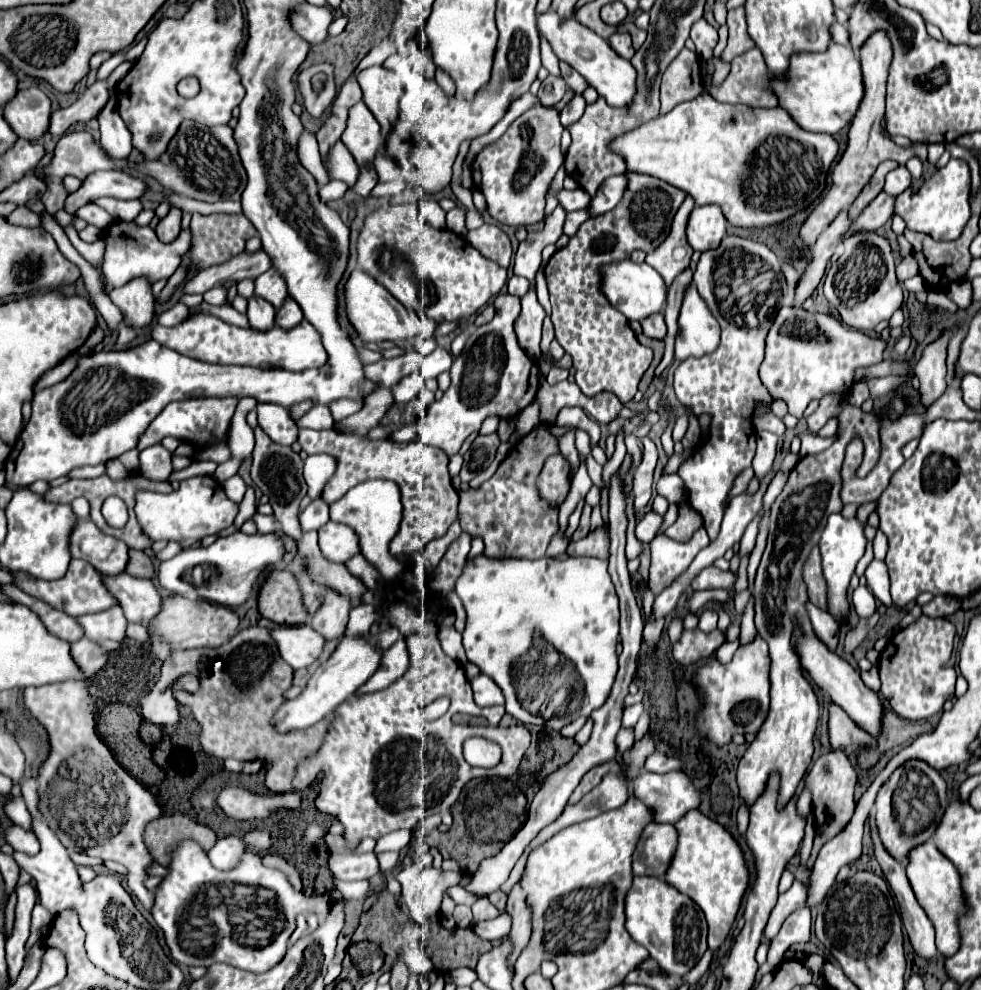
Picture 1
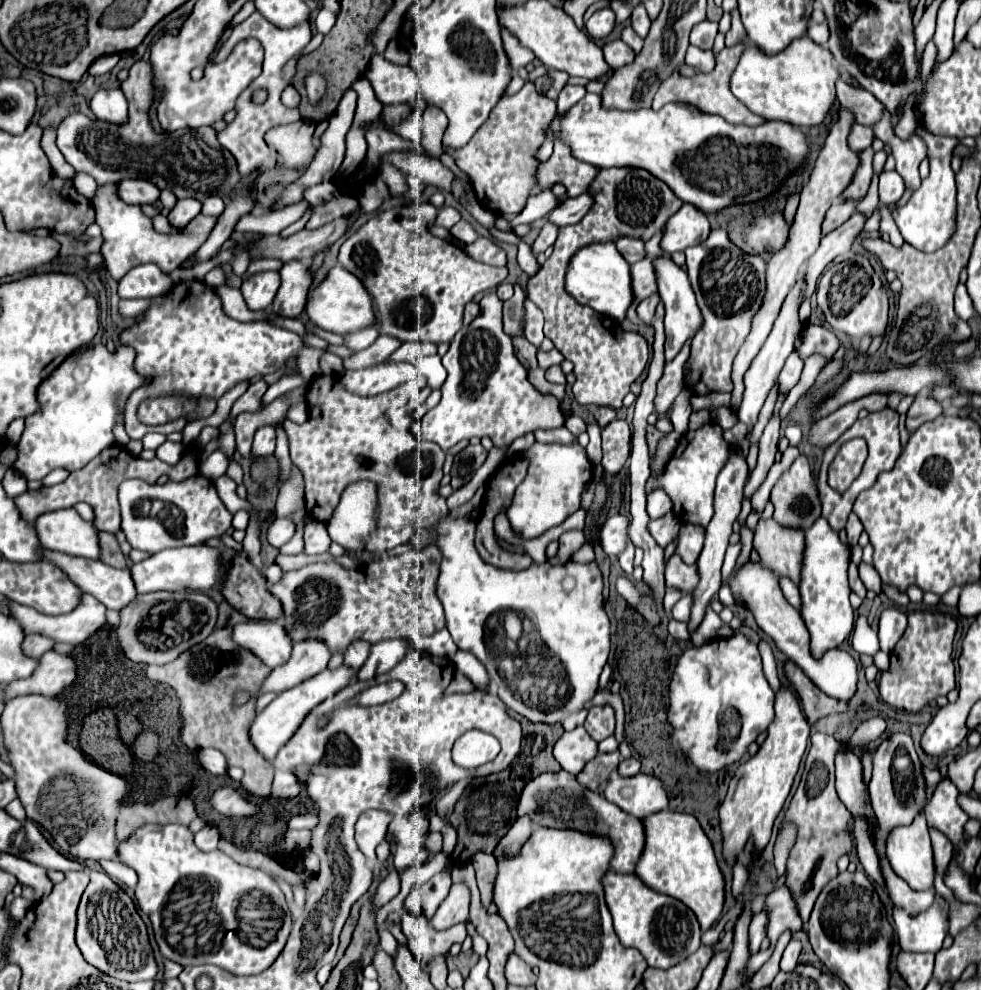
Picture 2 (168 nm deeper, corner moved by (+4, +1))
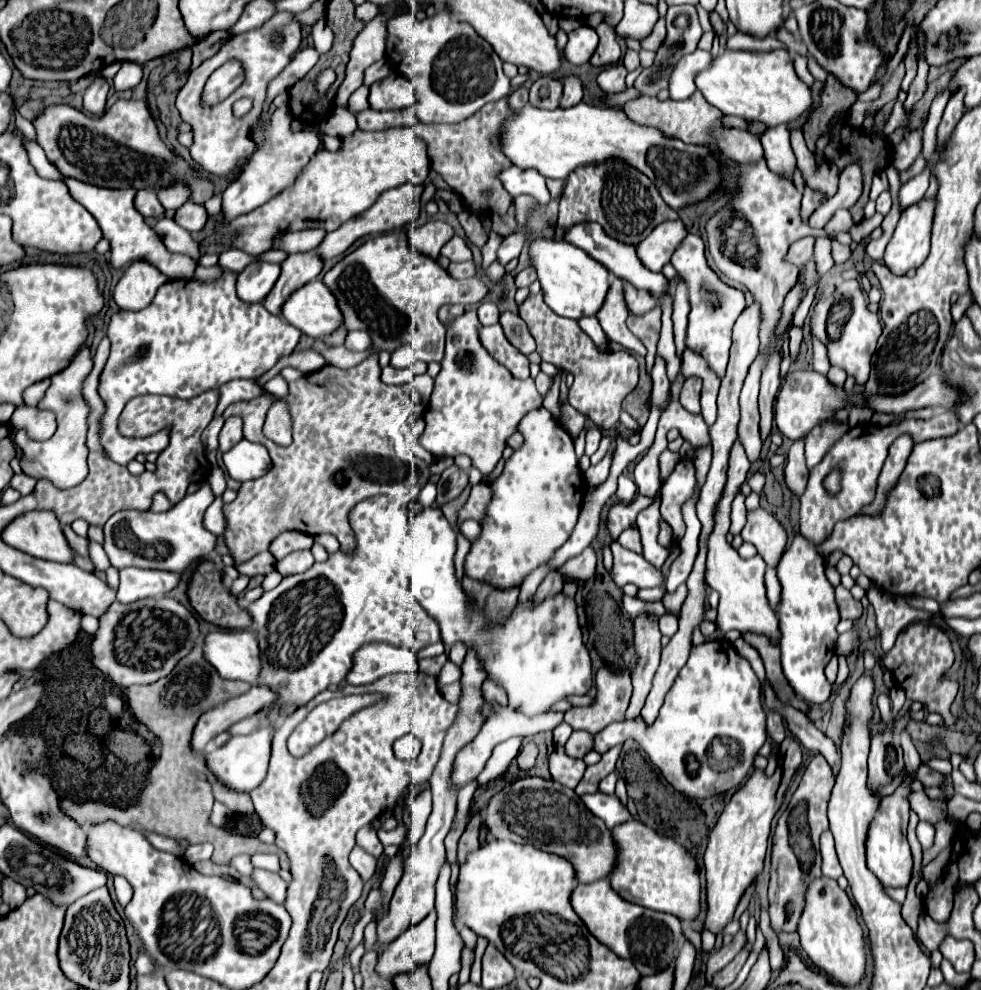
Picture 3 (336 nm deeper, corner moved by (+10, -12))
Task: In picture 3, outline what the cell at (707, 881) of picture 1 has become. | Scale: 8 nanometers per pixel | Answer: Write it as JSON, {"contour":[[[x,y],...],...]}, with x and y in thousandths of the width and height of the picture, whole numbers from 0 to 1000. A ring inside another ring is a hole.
{"contour":[[[640,829],[626,835],[624,841],[632,852],[632,876],[620,888],[632,906],[667,920],[685,922],[699,932],[707,930],[714,924],[714,884],[707,864],[685,845],[669,841],[654,829]]]}

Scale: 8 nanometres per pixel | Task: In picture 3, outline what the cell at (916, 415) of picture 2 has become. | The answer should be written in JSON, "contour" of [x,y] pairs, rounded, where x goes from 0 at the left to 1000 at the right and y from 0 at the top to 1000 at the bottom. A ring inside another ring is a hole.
{"contour":[[[922,437],[917,439],[909,449],[907,449],[907,458],[905,458],[905,464],[901,468],[901,474],[897,478],[897,484],[895,484],[895,496],[893,496],[893,506],[889,508],[889,512],[883,512],[879,518],[883,520],[893,520],[899,512],[901,512],[901,504],[903,504],[903,498],[905,494],[913,488],[917,476],[924,472],[924,464],[928,460],[932,452],[932,445],[930,445],[930,439]]]}

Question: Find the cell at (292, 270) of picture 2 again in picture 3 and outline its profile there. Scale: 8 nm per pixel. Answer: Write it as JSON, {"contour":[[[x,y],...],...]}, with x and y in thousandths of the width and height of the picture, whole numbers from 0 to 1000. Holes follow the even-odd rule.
{"contour":[[[298,256],[287,266],[287,278],[281,284],[279,292],[273,296],[273,302],[269,302],[269,310],[277,318],[287,316],[287,308],[294,304],[294,300],[310,290],[312,286],[320,284],[328,274],[328,262],[318,256]]]}

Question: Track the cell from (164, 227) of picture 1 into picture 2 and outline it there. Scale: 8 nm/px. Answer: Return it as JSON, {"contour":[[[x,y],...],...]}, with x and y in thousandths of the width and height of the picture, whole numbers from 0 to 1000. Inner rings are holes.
{"contour":[[[186,200],[181,202],[181,206],[175,210],[175,214],[171,216],[171,222],[175,228],[190,228],[198,218],[202,218],[202,214],[206,212],[206,204],[198,202],[198,200]]]}

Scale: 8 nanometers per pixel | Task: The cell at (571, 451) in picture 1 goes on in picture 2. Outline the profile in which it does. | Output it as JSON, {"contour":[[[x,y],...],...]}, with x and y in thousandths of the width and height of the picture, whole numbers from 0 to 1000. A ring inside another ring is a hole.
{"contour":[[[504,295],[493,297],[489,303],[489,317],[479,325],[475,339],[471,331],[459,347],[451,362],[457,374],[451,404],[430,422],[432,444],[444,446],[451,455],[457,455],[469,444],[497,440],[506,453],[516,453],[522,444],[546,432],[575,430],[569,404],[563,398],[550,398],[538,386],[536,372],[524,360],[522,343],[512,333],[512,305]]]}

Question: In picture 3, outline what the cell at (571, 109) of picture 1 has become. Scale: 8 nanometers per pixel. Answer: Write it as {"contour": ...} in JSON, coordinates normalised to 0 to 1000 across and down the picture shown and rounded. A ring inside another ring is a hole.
{"contour":[[[577,78],[571,108],[585,108],[591,102],[593,102],[593,84],[587,78]]]}

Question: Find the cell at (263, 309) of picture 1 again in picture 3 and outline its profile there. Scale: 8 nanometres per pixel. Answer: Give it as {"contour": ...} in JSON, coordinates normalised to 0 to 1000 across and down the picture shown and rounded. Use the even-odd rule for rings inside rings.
{"contour":[[[257,266],[243,278],[243,300],[249,306],[267,306],[285,280],[285,268]]]}

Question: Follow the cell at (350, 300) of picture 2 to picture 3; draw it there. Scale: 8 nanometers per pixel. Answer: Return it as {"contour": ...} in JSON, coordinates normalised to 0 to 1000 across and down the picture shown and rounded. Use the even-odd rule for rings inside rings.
{"contour":[[[326,282],[300,294],[294,306],[290,306],[287,318],[296,328],[320,342],[338,338],[351,328],[351,318],[340,296]]]}

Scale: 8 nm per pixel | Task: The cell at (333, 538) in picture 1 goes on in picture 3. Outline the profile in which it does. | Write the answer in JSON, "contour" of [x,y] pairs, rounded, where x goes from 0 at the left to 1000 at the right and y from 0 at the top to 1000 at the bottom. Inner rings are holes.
{"contour":[[[308,555],[308,557],[298,557],[296,561],[292,561],[287,567],[281,569],[281,575],[287,581],[298,581],[298,579],[310,579],[314,577],[314,573],[320,571],[320,561],[316,555]]]}

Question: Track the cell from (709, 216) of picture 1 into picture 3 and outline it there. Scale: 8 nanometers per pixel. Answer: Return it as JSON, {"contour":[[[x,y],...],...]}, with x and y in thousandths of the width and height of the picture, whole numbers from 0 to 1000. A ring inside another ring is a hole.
{"contour":[[[693,221],[675,225],[661,237],[661,241],[656,241],[656,245],[652,245],[652,249],[648,249],[648,256],[663,274],[675,274],[699,237],[701,231]]]}

